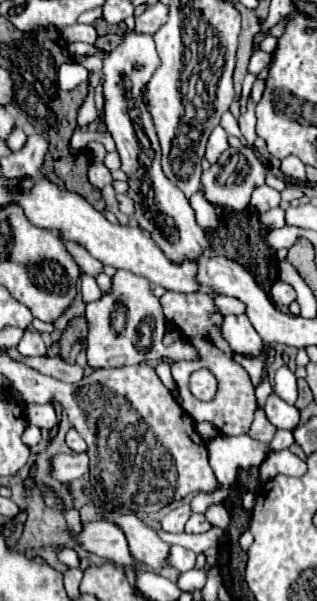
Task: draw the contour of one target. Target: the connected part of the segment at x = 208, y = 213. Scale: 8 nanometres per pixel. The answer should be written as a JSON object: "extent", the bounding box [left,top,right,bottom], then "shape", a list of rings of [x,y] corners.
{"extent":[191,191,217,219],"shape":[[[201,191],[195,193],[195,195],[191,197],[191,203],[193,203],[193,207],[195,207],[195,215],[197,215],[197,219],[217,219],[215,209],[211,207],[211,203],[207,203],[207,201],[203,199]]]}

